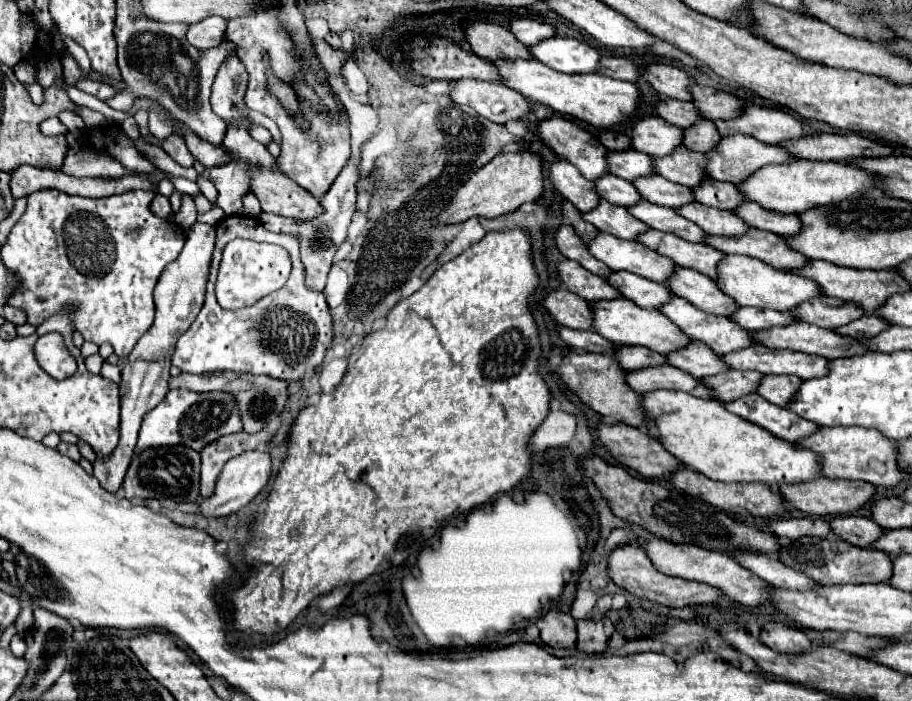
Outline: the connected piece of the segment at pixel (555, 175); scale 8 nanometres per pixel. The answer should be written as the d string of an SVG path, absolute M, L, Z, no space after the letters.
M570 162L552 164L550 178L554 188L576 208L580 208L580 212L590 212L600 204L600 196L594 188L594 182L586 180Z

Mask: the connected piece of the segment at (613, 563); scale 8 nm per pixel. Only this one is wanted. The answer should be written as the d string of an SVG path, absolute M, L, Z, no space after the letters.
M624 544L624 546L616 548L610 554L608 564L610 564L610 568L608 568L610 578L620 588L632 592L638 598L648 598L648 600L654 600L664 606L682 608L682 606L692 606L692 604L712 604L722 598L722 592L718 592L718 588L710 588L708 584L696 584L692 580L682 580L678 576L666 576L664 572L658 572L654 568L652 560L646 556L646 550L642 550L642 546L638 546L638 544Z

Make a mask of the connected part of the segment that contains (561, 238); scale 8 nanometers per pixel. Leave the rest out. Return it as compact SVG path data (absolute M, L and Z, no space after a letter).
M562 224L558 234L556 234L556 244L560 248L560 252L570 258L570 260L576 260L580 262L586 270L598 274L598 276L610 276L610 268L606 268L606 264L602 264L600 260L596 260L594 256L590 256L590 250L588 246L582 242L582 238L574 232L574 228L570 228L568 224Z

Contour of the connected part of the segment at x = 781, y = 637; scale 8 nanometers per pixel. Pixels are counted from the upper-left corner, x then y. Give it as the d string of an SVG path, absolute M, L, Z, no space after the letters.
M768 622L762 632L760 640L776 652L806 652L810 650L810 640L804 630L786 626L782 622Z

